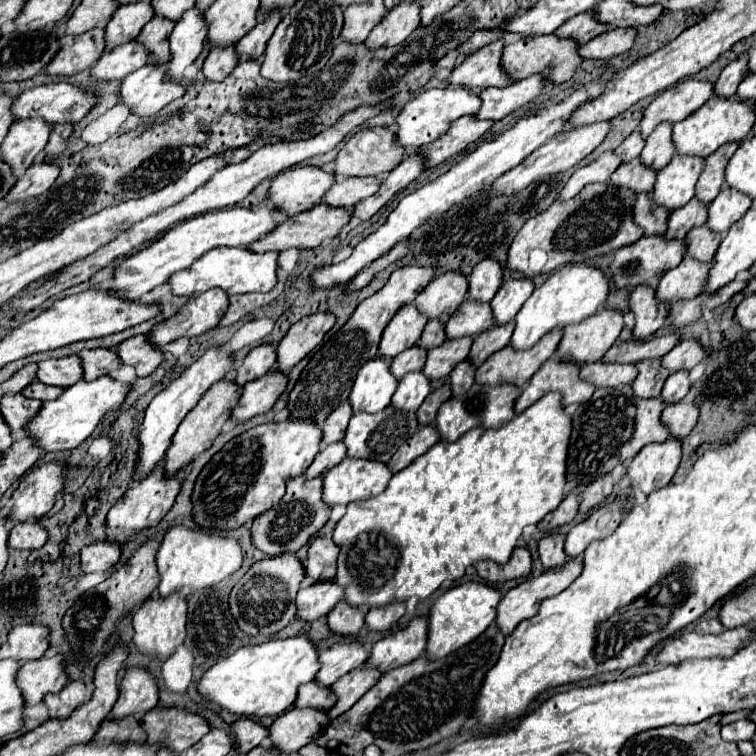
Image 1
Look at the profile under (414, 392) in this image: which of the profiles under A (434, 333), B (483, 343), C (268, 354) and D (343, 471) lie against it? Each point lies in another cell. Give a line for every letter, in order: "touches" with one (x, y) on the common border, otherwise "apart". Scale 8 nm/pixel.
A: apart
B: apart
C: apart
D: apart

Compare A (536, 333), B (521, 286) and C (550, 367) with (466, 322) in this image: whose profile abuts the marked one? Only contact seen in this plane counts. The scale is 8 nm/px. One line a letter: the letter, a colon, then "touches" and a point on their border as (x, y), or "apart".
A: apart
B: touches (491, 314)
C: apart

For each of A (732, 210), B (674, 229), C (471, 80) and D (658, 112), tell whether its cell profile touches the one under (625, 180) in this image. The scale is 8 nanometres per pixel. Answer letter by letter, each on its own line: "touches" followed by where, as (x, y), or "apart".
A: apart
B: apart
C: apart
D: apart

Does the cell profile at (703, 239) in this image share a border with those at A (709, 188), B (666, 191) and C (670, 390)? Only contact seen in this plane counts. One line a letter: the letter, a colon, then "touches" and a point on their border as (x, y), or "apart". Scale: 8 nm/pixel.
A: apart
B: apart
C: apart

